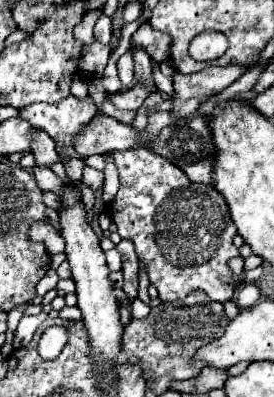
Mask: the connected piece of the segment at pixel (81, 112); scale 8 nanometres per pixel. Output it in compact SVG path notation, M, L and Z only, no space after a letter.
M69 95L55 105L33 103L21 109L21 117L31 121L37 129L43 129L57 145L67 149L75 147L77 133L81 133L81 129L95 117L95 103L91 97L81 101Z

